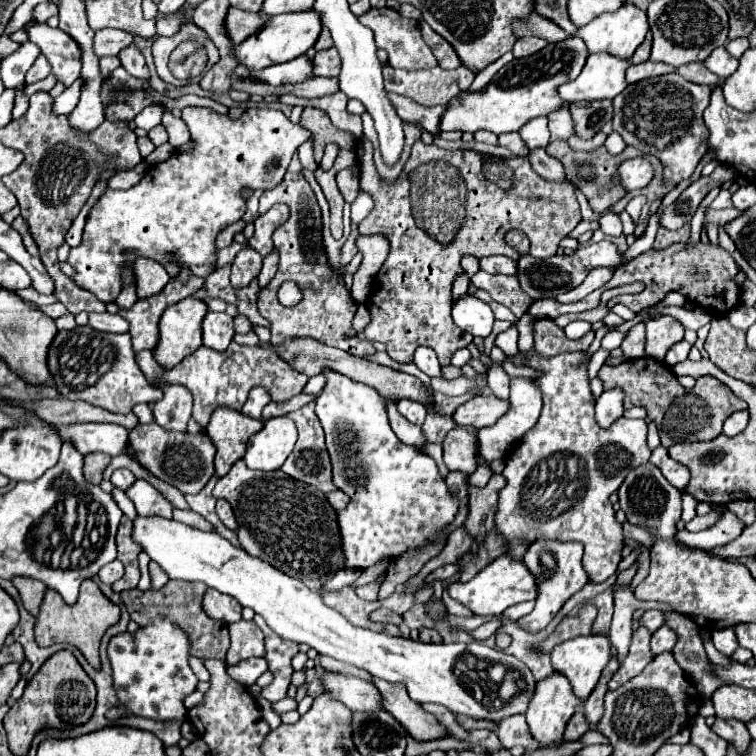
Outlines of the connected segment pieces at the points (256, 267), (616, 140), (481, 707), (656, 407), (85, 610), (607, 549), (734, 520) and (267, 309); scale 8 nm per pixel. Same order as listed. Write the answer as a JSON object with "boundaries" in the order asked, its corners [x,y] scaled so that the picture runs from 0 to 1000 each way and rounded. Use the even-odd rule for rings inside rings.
{"boundaries":[[[[333,327],[320,329],[307,345],[307,366],[304,366],[307,380],[331,377],[331,372],[341,366],[344,356],[347,356],[347,337]]],[[[807,176],[807,179],[804,179],[804,184],[802,184],[802,189],[799,189],[799,194],[804,197],[804,202],[807,202],[807,205],[817,205],[817,202],[823,202],[823,200],[825,200],[828,189],[823,187],[823,181],[820,181],[817,176]]],[[[183,681],[175,694],[175,713],[188,721],[190,731],[196,731],[225,766],[267,769],[291,784],[307,787],[320,803],[331,803],[347,813],[365,840],[392,851],[407,851],[423,866],[466,877],[513,903],[534,903],[542,925],[550,930],[579,930],[598,943],[619,946],[624,951],[661,954],[667,948],[693,943],[704,917],[709,914],[704,888],[688,872],[659,858],[648,858],[635,851],[574,853],[468,829],[447,808],[429,800],[423,787],[410,782],[397,766],[370,758],[352,742],[310,724],[288,705],[265,702],[230,687]],[[677,885],[683,888],[677,890],[683,917],[675,925],[661,925],[661,890],[675,890]]],[[[847,472],[841,478],[823,478],[815,485],[799,483],[791,493],[791,499],[799,504],[799,515],[807,512],[823,512],[828,525],[825,525],[825,541],[833,541],[839,536],[852,536],[857,541],[857,552],[868,560],[876,589],[878,591],[889,591],[894,586],[915,586],[915,583],[939,583],[944,578],[950,578],[955,573],[955,562],[960,557],[960,552],[966,552],[966,546],[971,546],[974,541],[987,541],[987,533],[979,530],[979,525],[974,525],[963,509],[958,509],[955,504],[950,504],[942,496],[931,496],[921,501],[921,509],[910,517],[905,515],[894,496],[886,491],[886,485],[881,485],[876,478],[868,478],[862,472]]],[[[111,766],[101,800],[85,800],[85,792],[71,779],[61,779],[61,787],[58,787],[56,800],[53,800],[53,811],[48,816],[45,840],[48,840],[48,851],[53,856],[63,856],[71,851],[93,851],[93,853],[103,856],[108,861],[108,866],[114,869],[114,874],[122,882],[132,885],[132,869],[130,869],[132,845],[135,845],[138,835],[146,827],[151,827],[156,819],[159,819],[156,800],[151,800],[132,782],[130,771],[124,771],[122,766]]],[[[693,414],[693,419],[683,425],[683,433],[688,438],[685,462],[698,467],[698,485],[717,493],[706,504],[720,525],[720,538],[712,560],[698,573],[690,575],[690,581],[685,583],[685,594],[680,594],[669,604],[669,620],[664,623],[669,642],[659,652],[659,676],[653,681],[653,694],[656,702],[669,716],[672,734],[680,737],[683,742],[690,742],[698,724],[714,713],[767,716],[772,721],[770,747],[772,755],[778,758],[778,766],[783,771],[799,771],[804,763],[815,758],[815,750],[820,745],[820,729],[825,724],[823,694],[812,687],[812,673],[804,657],[807,652],[817,649],[817,644],[828,631],[828,623],[836,623],[857,612],[860,594],[854,589],[854,557],[817,552],[804,567],[794,567],[783,546],[786,522],[780,517],[778,467],[762,464],[762,467],[743,467],[728,475],[714,475],[704,464],[704,430],[706,430],[706,419],[701,414]]],[[[958,676],[955,687],[934,702],[926,702],[926,705],[897,702],[897,716],[902,716],[910,724],[926,724],[938,729],[974,713],[981,702],[984,702],[984,694],[976,689],[976,684],[966,676]]],[[[378,229],[376,239],[370,239],[365,250],[349,253],[349,258],[344,261],[344,282],[352,282],[362,269],[381,269],[384,287],[360,311],[360,319],[370,332],[368,358],[362,369],[352,380],[347,380],[341,388],[341,411],[347,414],[347,419],[352,419],[360,427],[357,430],[360,456],[368,456],[381,446],[415,446],[431,456],[455,462],[466,470],[484,472],[497,467],[492,454],[484,448],[474,448],[471,438],[466,435],[471,401],[466,398],[460,382],[455,380],[455,372],[431,348],[429,324],[426,324],[423,274],[399,229]],[[376,372],[389,372],[399,382],[399,398],[394,403],[376,406],[368,398],[365,388]]]]}

